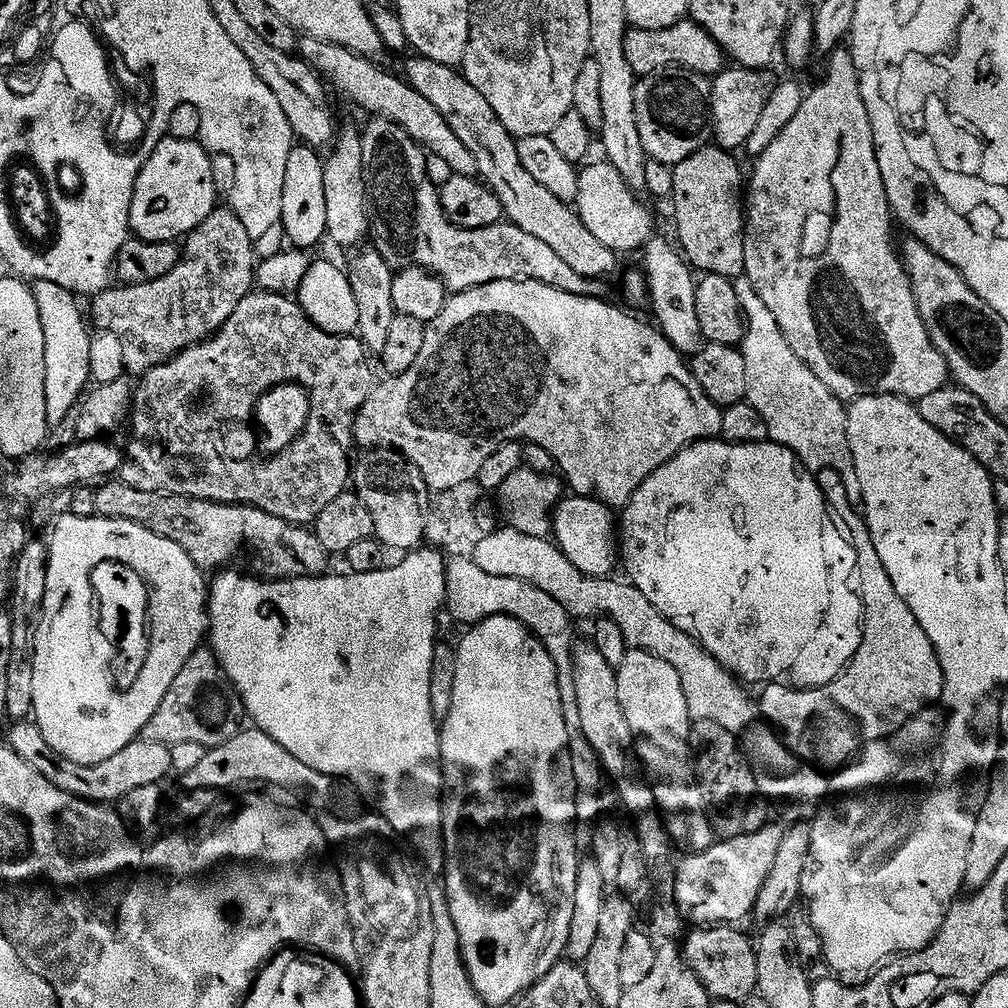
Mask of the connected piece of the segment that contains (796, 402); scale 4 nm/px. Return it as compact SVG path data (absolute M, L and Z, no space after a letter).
M745 275L738 276L735 277L734 283L736 293L740 295L740 305L744 307L746 321L742 351L746 362L747 403L752 404L754 410L762 414L762 418L766 418L769 437L775 443L790 449L813 474L819 474L824 468L838 470L838 474L842 474L842 482L846 482L846 495L850 497L850 502L857 506L863 505L862 482L858 482L858 470L854 466L854 458L848 445L848 413L845 405L804 365L802 358L798 358L794 350L790 350L790 342L786 342L778 322L774 322L774 314L770 314L766 302L762 302L762 298L754 294L750 278Z

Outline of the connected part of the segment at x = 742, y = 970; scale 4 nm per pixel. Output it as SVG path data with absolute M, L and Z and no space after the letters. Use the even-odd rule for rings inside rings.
M707 926L692 930L692 934L682 944L682 957L689 971L695 973L706 986L706 990L715 1001L734 1001L742 1004L745 998L756 992L757 986L757 960L755 945L742 933L732 926Z

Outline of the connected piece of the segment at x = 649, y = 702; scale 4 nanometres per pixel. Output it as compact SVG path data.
M630 650L616 669L616 681L618 702L622 702L626 722L630 722L630 730L636 738L636 755L647 779L655 785L657 807L664 815L669 837L689 848L692 854L704 854L718 837L712 826L712 816L704 813L706 801L690 759L690 733L694 721L688 715L678 670L654 654Z

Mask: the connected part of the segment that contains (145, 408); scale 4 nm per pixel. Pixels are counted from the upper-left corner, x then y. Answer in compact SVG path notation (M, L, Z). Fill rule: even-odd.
M253 290L249 292L246 298L242 298L242 302L238 302L238 310L234 310L234 314L230 314L228 321L217 330L215 336L208 337L207 340L194 345L193 348L188 348L184 352L179 352L178 355L167 360L165 364L159 364L154 370L150 370L146 375L139 377L134 388L130 415L132 441L126 444L124 461L118 473L119 479L123 480L126 486L134 486L134 490L182 494L190 498L209 500L219 504L248 504L251 508L266 510L266 514L274 514L274 518L282 518L291 524L311 525L318 518L318 514L322 514L322 510L326 510L326 506L330 506L330 502L334 502L334 498L341 496L349 487L350 473L354 468L352 448L354 449L356 415L360 412L360 407L368 401L368 395L372 393L374 387L372 364L368 359L370 359L370 353L360 339L355 335L335 336L334 334L326 334L326 330L314 326L314 322L301 310L299 303L291 295ZM277 384L299 384L308 392L308 401L310 402L308 424L304 427L304 433L286 451L277 452L269 459L272 461L268 464L268 472L264 468L260 468L256 472L254 465L240 463L252 456L251 444L254 444L254 432L250 425L254 420L256 404Z

